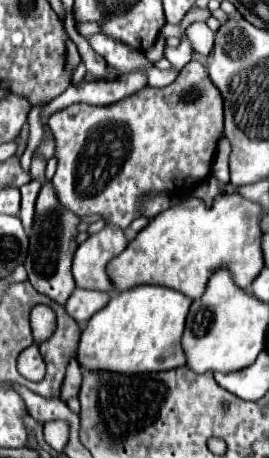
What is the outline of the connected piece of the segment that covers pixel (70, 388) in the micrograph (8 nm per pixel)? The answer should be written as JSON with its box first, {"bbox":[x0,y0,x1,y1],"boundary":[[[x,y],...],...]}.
{"bbox":[61,354,81,400],"boundary":[[[73,354],[69,366],[67,366],[67,374],[65,374],[65,382],[61,386],[61,394],[63,394],[63,400],[69,400],[71,396],[77,396],[79,392],[79,386],[81,386],[81,366]]]}

